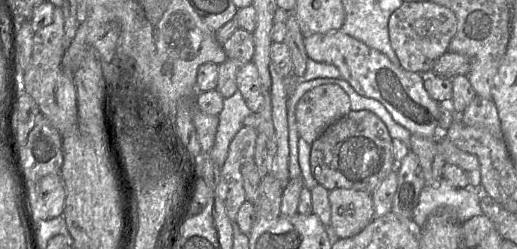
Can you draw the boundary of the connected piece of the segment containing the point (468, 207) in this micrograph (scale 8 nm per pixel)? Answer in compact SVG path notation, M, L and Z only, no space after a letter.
M442 179L438 186L423 187L413 212L413 219L422 228L429 216L439 208L449 208L462 224L483 214L476 188L471 184L467 188L458 188L445 179Z

